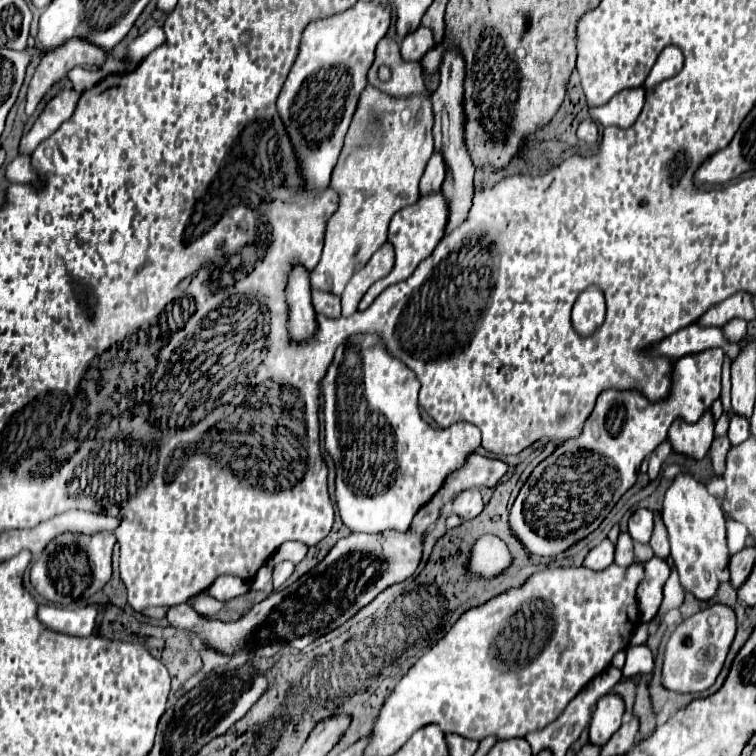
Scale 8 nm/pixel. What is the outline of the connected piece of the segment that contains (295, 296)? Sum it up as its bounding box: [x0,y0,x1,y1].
[286,263,316,343]

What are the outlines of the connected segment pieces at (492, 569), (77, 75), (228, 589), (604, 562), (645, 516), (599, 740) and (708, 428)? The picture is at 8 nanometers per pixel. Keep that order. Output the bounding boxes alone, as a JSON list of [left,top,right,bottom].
[[470,535,510,577],[68,67,104,93],[208,575,250,601],[584,539,614,571],[628,509,652,543],[590,693,624,745],[668,409,714,459]]

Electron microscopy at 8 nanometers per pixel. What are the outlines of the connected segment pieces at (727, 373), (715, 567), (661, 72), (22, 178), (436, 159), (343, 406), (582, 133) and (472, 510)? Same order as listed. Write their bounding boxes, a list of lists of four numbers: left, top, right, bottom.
[[720,355,734,419],[662,471,730,601],[644,45,684,89],[6,155,36,183],[420,153,446,195],[320,334,480,531],[576,119,598,143],[452,489,484,519]]

